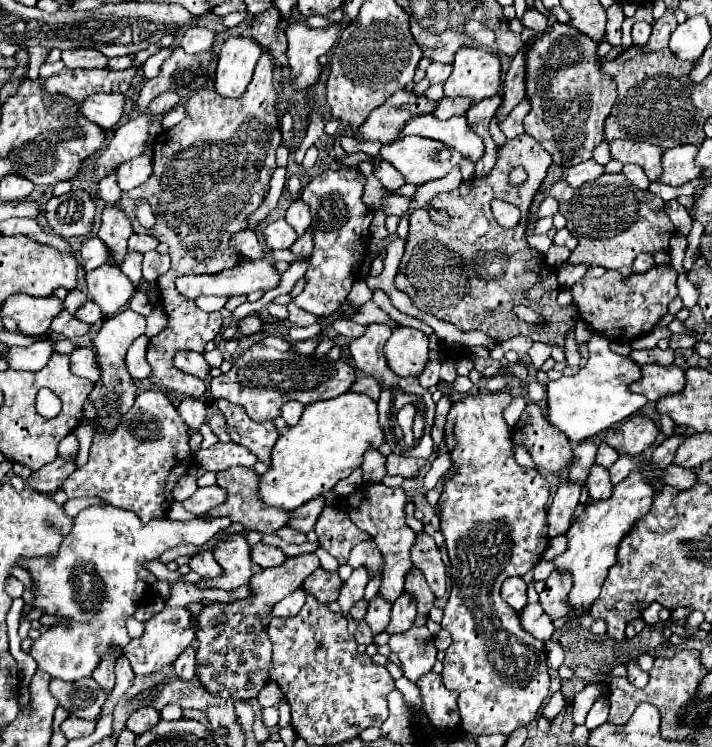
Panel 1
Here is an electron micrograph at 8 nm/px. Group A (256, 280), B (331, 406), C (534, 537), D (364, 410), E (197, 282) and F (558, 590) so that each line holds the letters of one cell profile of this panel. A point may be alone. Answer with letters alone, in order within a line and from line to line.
A E
B D
C
F

